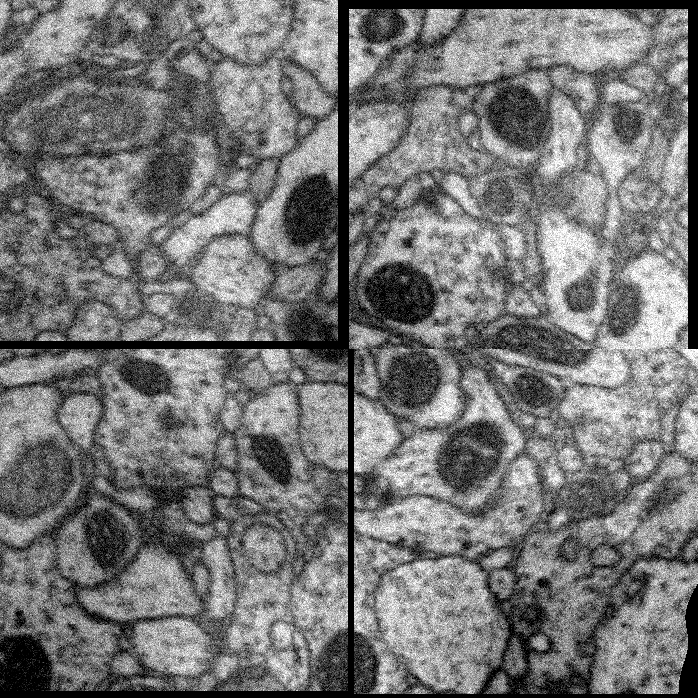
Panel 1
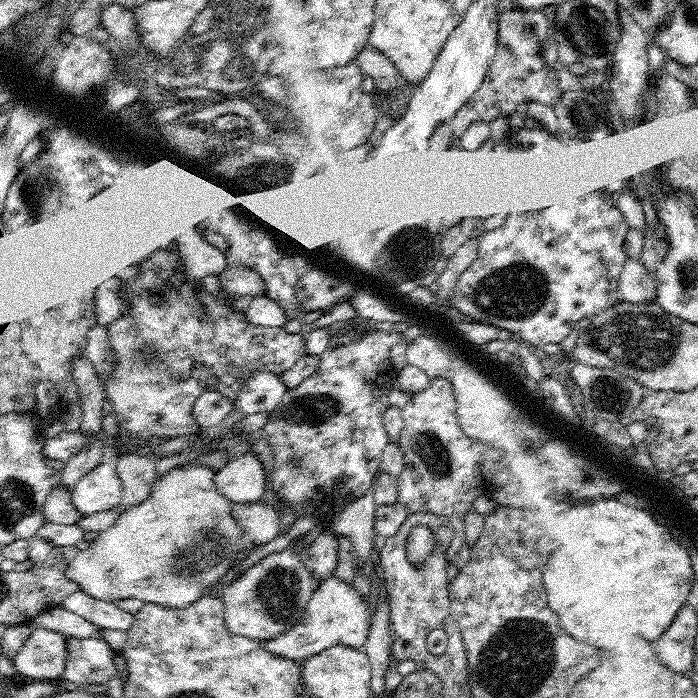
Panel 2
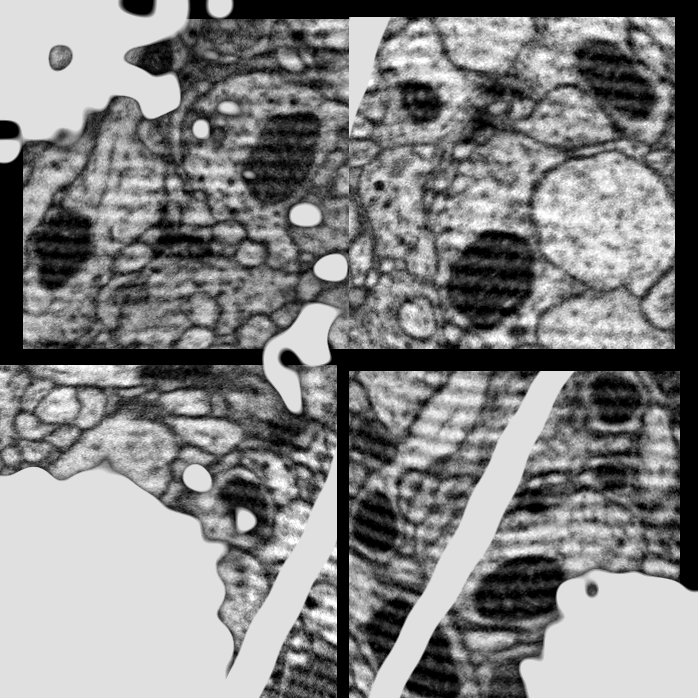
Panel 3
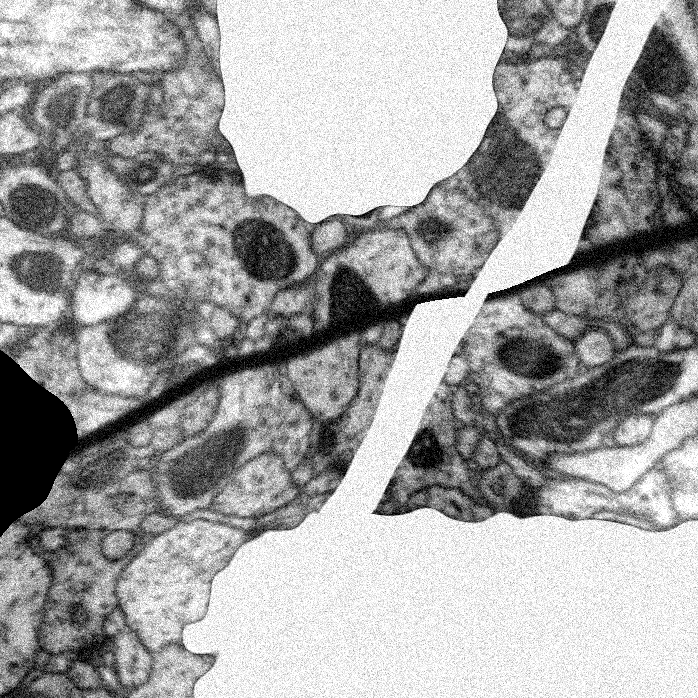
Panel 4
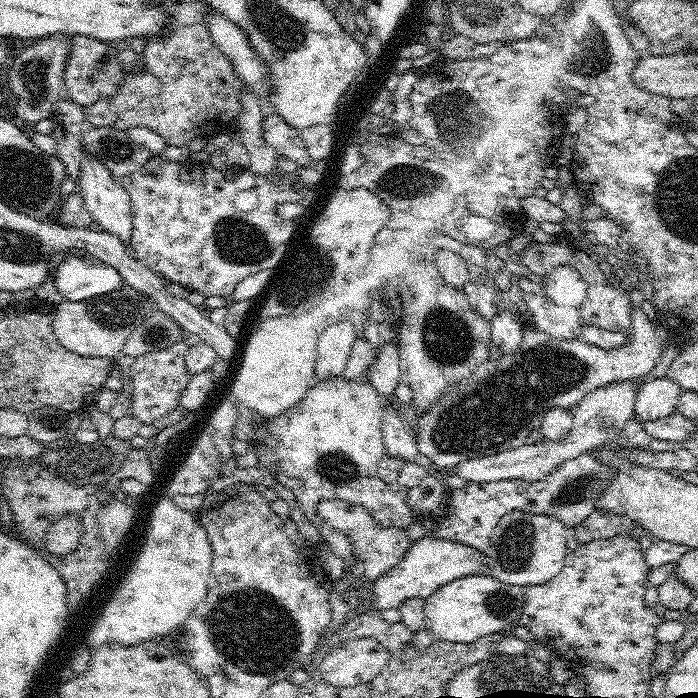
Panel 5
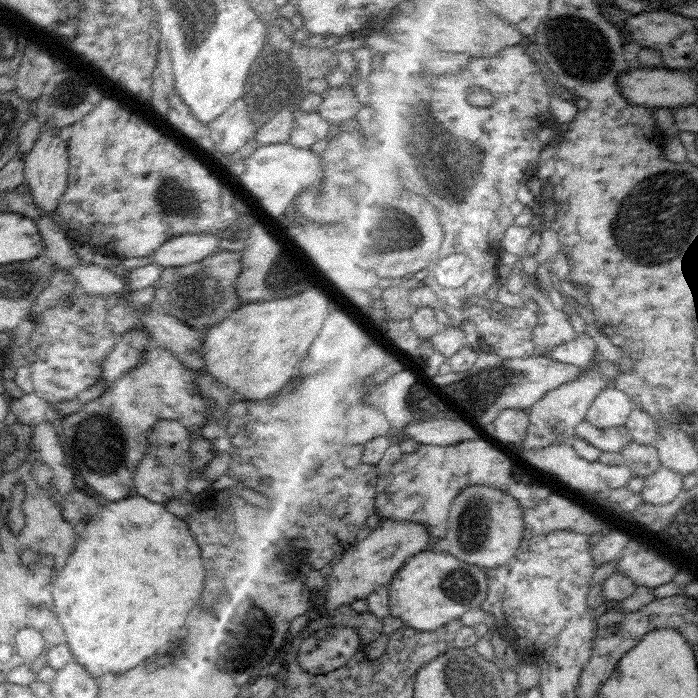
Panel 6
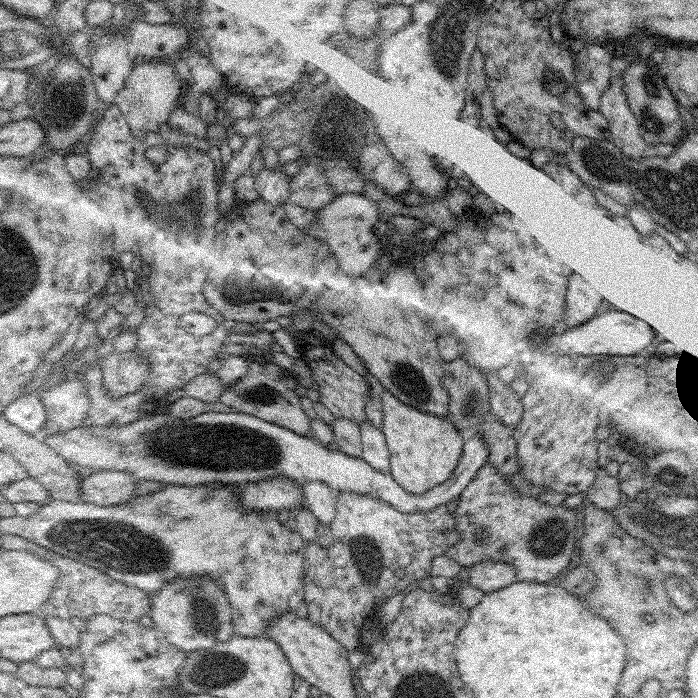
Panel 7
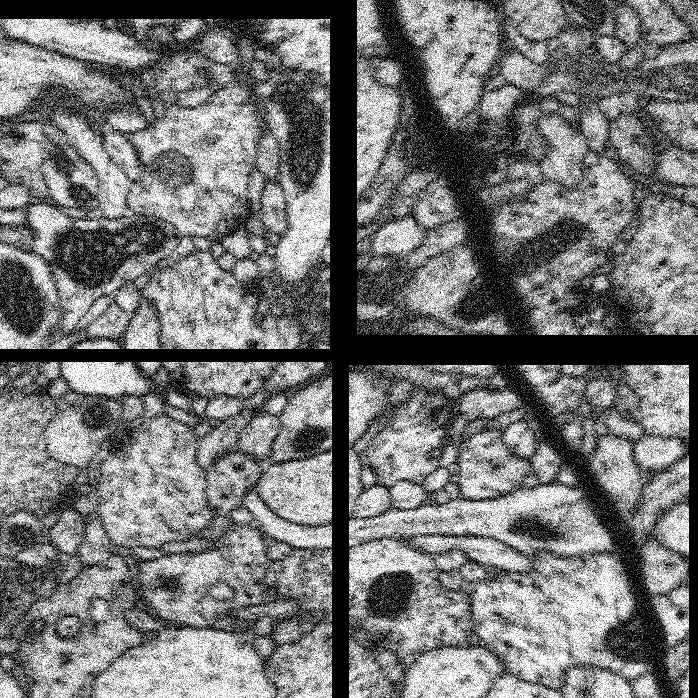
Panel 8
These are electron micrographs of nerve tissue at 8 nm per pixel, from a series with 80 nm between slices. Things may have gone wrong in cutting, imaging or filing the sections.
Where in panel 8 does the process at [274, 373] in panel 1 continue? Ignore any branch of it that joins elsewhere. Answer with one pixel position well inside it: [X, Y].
[375, 501]

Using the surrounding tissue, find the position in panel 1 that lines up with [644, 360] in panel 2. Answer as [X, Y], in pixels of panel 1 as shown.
[562, 358]

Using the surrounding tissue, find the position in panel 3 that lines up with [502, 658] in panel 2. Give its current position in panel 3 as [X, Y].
[475, 273]

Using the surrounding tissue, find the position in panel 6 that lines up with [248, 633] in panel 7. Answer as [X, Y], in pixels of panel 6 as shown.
[434, 545]

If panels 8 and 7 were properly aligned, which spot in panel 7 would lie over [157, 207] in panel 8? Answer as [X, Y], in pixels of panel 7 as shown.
[584, 128]

